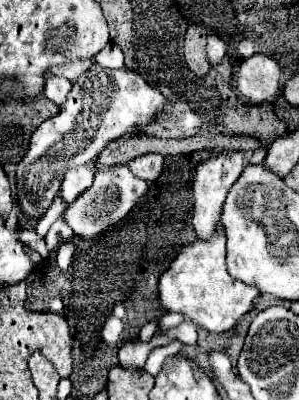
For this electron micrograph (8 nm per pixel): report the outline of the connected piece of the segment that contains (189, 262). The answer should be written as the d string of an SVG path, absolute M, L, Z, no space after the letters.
M218 230L210 238L196 238L194 242L182 246L170 268L160 276L160 300L168 312L182 312L196 326L208 332L230 330L246 312L254 308L254 300L260 290L248 286L228 274L226 268L226 236Z

